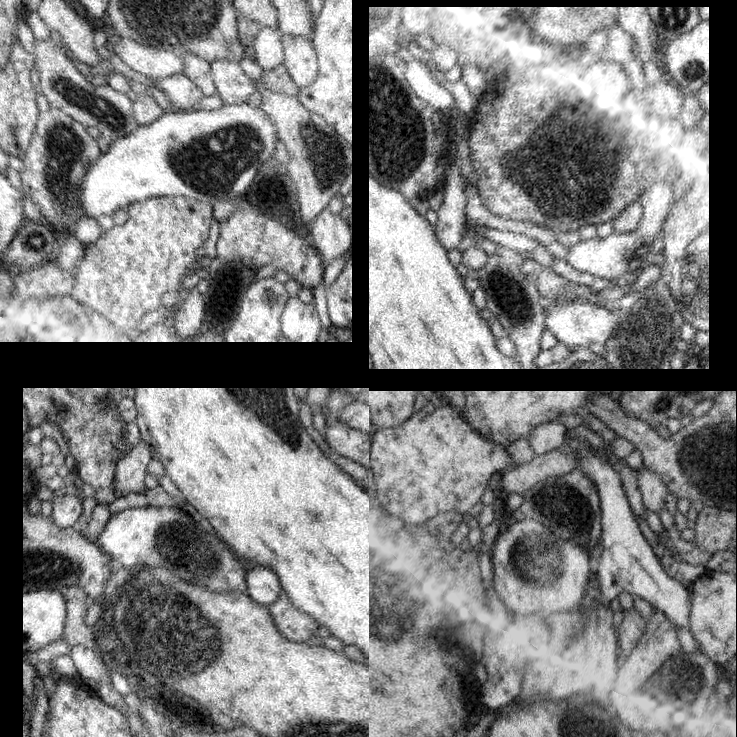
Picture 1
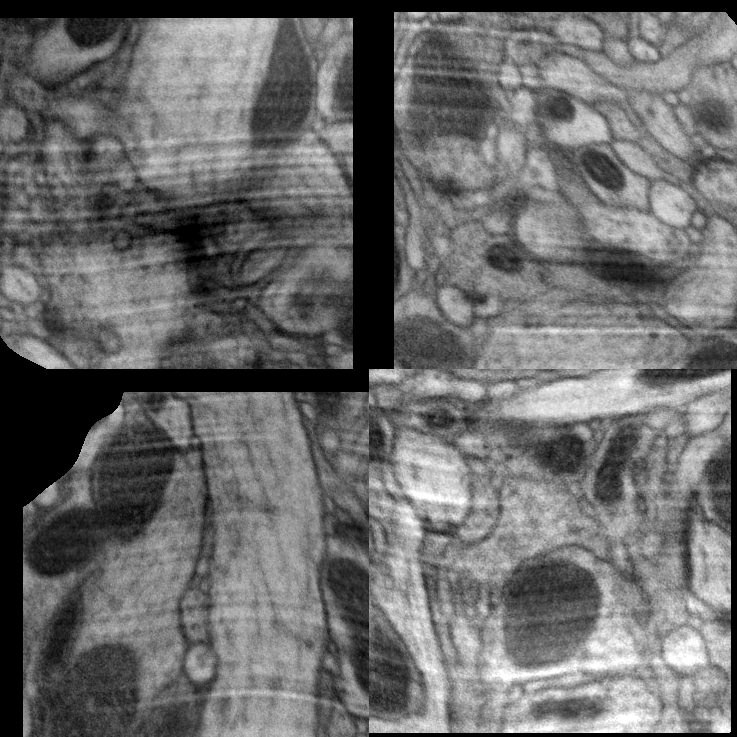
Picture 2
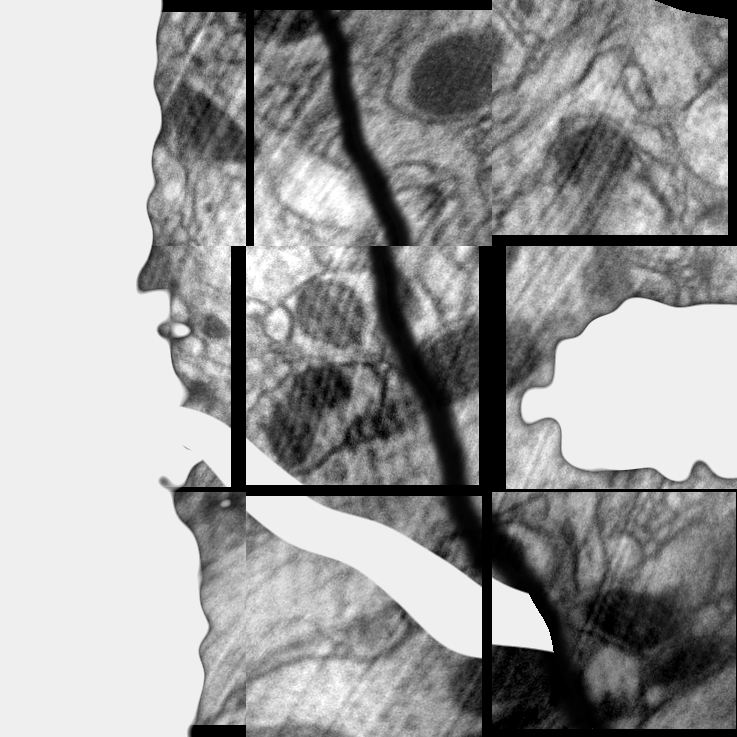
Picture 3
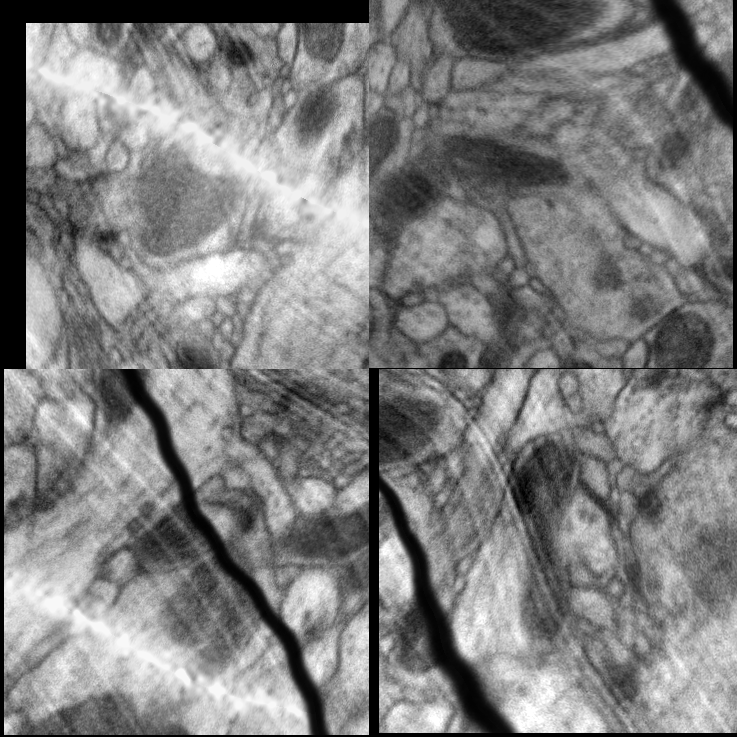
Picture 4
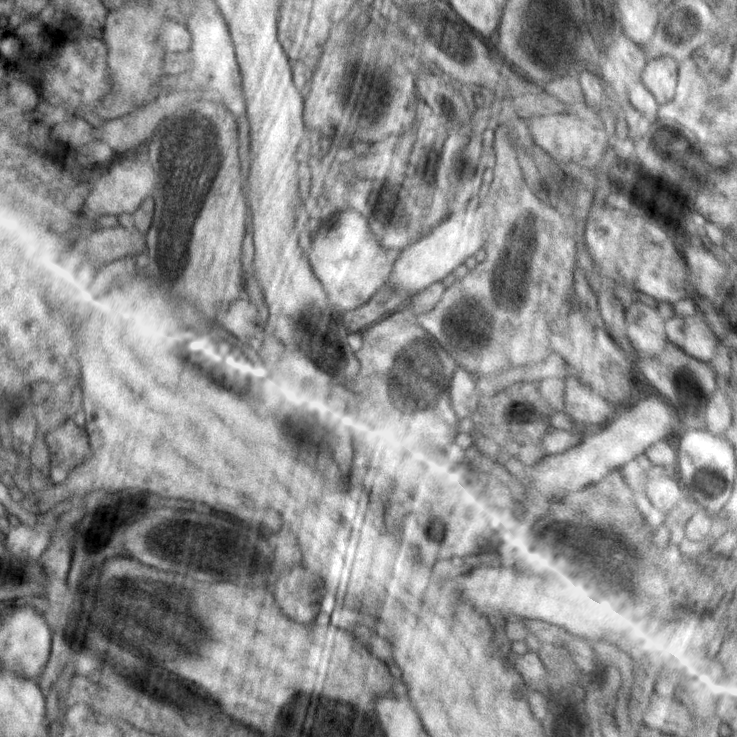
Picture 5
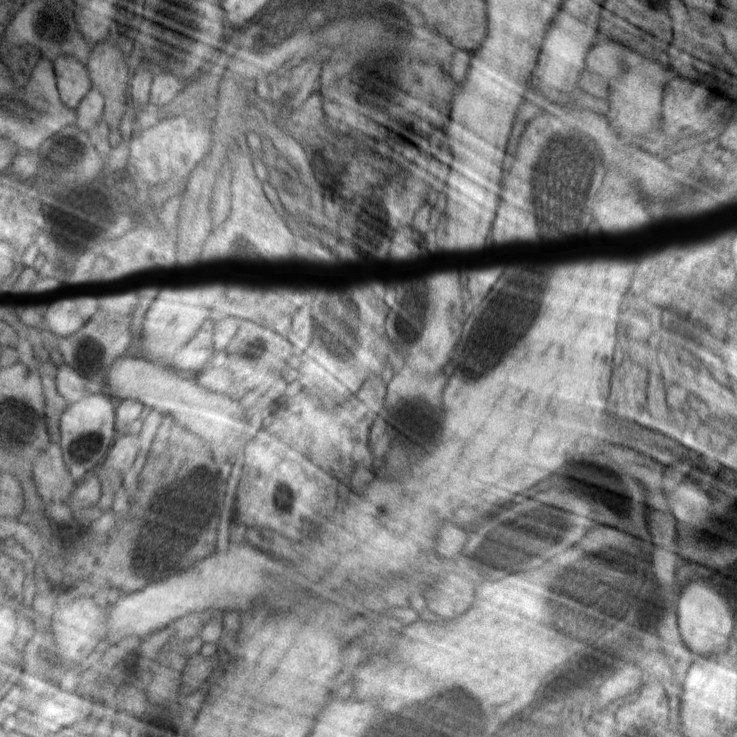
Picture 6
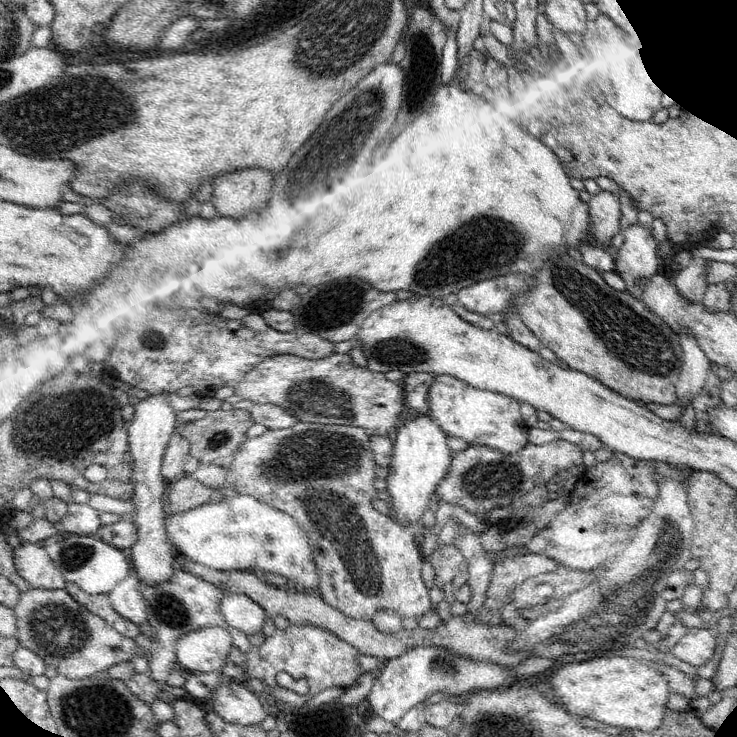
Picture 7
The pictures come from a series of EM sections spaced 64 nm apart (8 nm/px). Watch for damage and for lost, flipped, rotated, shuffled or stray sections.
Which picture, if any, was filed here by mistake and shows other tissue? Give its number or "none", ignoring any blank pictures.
none

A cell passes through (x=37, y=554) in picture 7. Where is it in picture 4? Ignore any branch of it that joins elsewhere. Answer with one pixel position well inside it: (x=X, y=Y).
(x=78, y=122)

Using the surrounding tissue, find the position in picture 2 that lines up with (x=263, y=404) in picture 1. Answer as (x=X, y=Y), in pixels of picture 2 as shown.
(x=282, y=71)

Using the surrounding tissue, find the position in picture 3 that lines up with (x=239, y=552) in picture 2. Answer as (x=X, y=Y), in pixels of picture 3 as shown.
(x=295, y=613)

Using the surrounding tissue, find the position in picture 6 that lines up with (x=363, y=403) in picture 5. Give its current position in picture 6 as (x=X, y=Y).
(x=379, y=364)

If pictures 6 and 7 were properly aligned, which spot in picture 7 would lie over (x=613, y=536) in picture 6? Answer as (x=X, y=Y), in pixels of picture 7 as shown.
(x=394, y=30)

